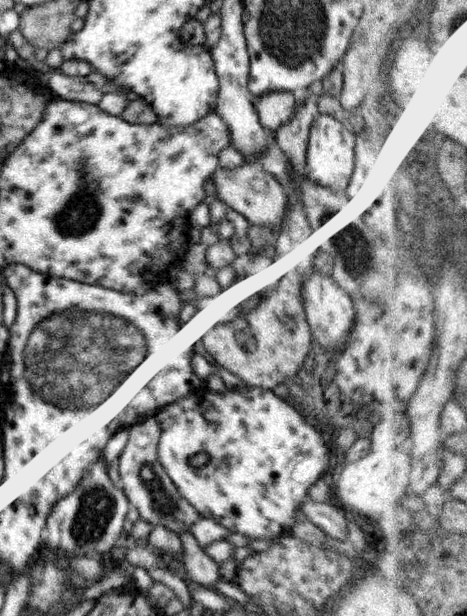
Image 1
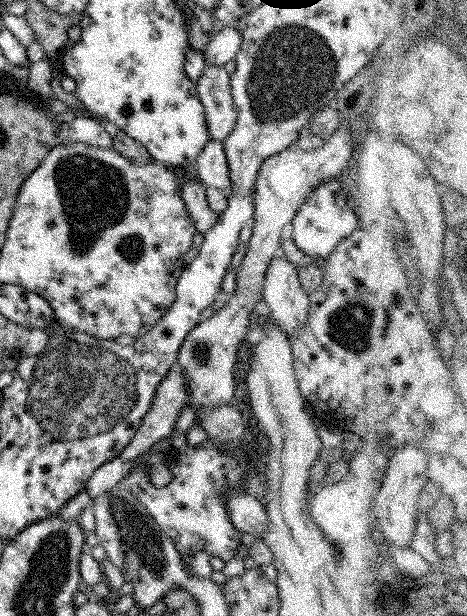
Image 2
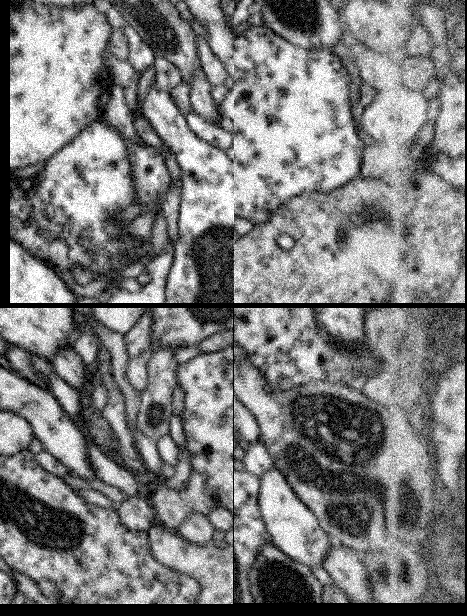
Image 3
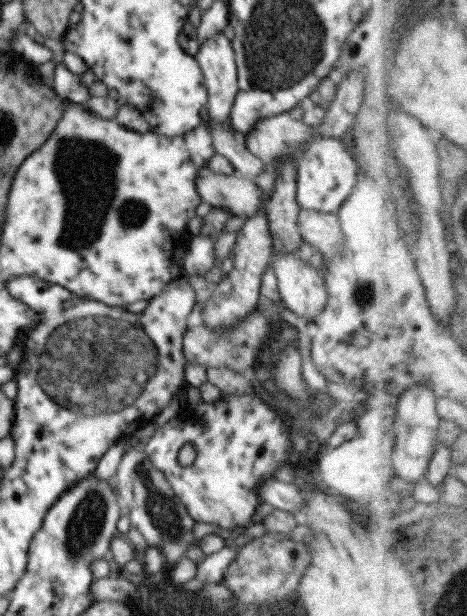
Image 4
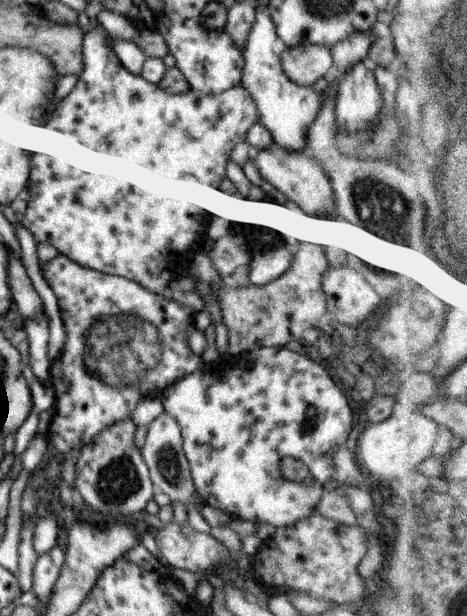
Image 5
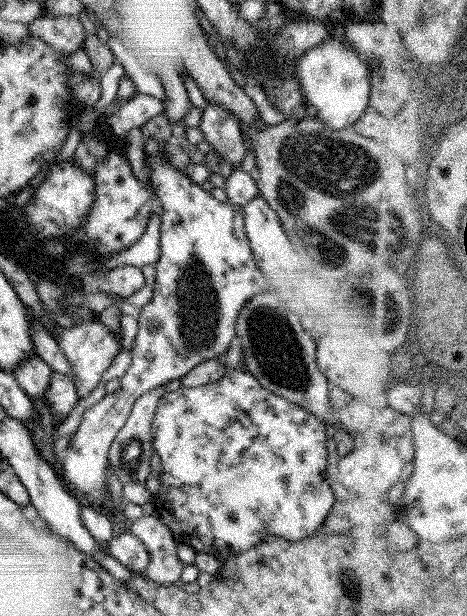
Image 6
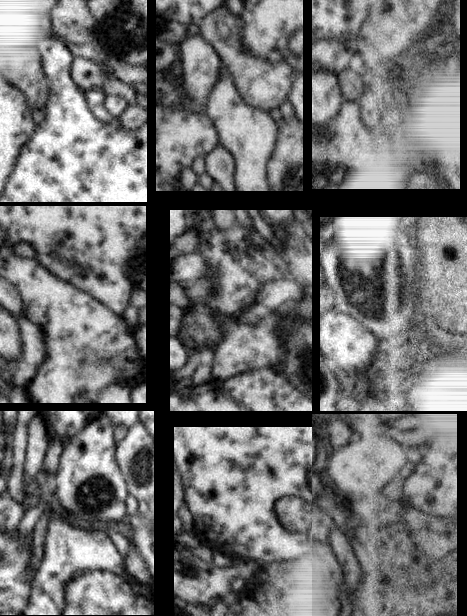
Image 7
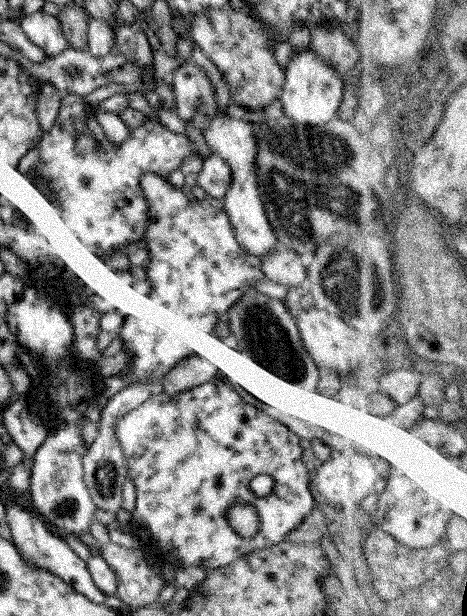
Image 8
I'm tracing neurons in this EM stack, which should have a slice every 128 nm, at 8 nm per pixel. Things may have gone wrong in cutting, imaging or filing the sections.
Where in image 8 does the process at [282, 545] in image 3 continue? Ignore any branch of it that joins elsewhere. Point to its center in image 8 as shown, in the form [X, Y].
[237, 140]

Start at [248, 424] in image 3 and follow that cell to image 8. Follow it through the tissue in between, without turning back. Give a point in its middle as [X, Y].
[196, 102]

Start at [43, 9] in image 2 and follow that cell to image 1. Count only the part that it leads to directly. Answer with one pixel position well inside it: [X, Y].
[47, 25]

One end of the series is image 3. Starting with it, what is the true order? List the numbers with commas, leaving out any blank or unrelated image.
3, 6, 8, 7, 5, 1, 4, 2

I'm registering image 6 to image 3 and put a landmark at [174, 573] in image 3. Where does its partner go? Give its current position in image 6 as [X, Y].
[141, 611]

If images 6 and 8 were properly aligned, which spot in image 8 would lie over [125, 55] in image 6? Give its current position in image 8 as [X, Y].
[106, 47]

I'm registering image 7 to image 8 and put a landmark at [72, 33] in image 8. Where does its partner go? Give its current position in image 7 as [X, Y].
[74, 39]

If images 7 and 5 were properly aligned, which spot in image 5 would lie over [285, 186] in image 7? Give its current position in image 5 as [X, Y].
[327, 160]

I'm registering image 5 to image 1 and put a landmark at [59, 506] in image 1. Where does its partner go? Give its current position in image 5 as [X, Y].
[80, 472]

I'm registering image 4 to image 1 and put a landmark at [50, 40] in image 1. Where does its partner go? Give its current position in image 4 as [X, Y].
[60, 30]

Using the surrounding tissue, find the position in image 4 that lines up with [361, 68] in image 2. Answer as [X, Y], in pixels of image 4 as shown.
[346, 30]

